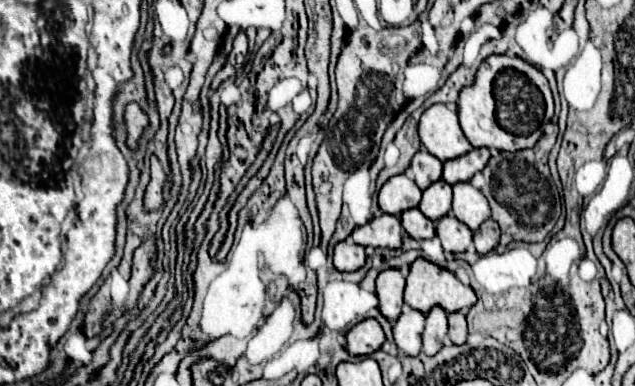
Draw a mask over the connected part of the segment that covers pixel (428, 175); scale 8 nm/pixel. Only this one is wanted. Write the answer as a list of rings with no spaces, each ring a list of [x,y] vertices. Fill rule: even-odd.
[[[421,148],[417,152],[417,156],[413,156],[411,166],[409,166],[409,176],[415,180],[415,184],[421,190],[425,190],[429,184],[439,180],[441,172],[443,172],[441,160],[437,160],[433,154],[425,152],[425,148]]]

